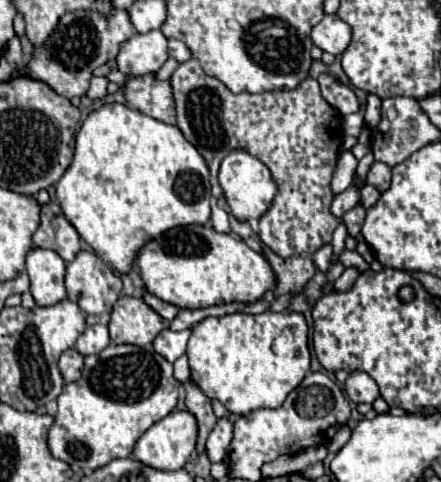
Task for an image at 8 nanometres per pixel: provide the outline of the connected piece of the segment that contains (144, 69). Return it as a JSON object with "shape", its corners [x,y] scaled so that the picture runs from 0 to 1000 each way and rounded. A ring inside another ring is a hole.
{"shape":[[[361,60],[329,73],[306,68],[274,93],[274,106],[265,114],[265,143],[288,160],[338,156],[356,151],[379,118],[379,81]]]}

